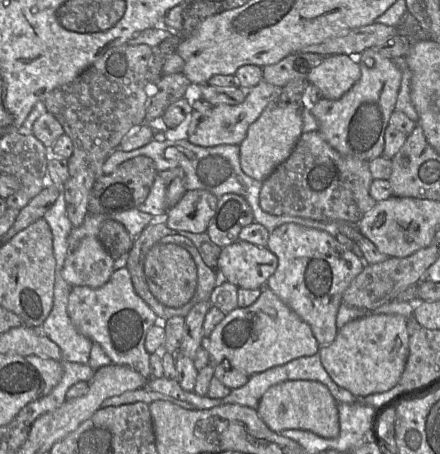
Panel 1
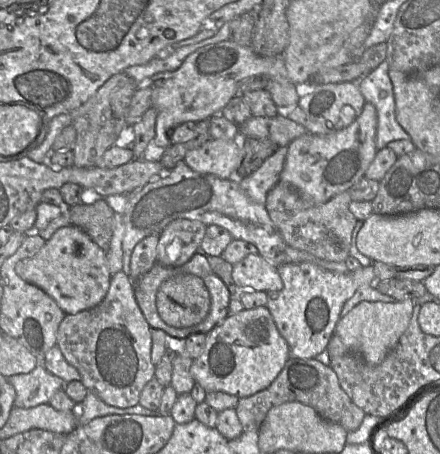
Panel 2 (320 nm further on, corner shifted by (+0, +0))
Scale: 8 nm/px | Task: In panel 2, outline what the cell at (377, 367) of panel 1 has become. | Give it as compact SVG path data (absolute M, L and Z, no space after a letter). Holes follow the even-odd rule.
M411 299L395 303L362 301L338 320L334 334L368 365L377 366L397 345L399 338L408 328L413 308L414 303Z

